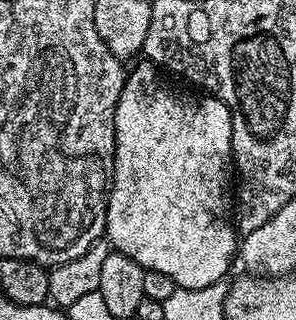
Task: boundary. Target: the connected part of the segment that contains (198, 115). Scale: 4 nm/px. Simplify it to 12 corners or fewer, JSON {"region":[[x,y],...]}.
{"region":[[147,60],[106,238],[182,289],[238,254],[232,117]]}

